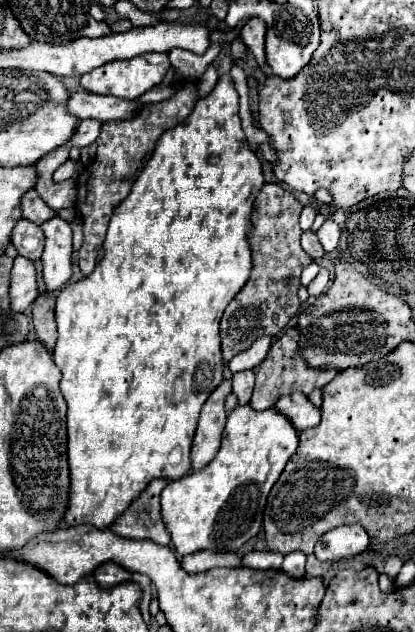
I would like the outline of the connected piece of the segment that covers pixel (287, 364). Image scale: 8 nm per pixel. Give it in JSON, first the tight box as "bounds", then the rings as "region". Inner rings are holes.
{"bounds":[250,328,336,410],"region":[[[296,328],[286,330],[284,334],[280,334],[274,344],[270,346],[266,358],[254,368],[256,374],[256,384],[254,384],[254,392],[250,398],[250,406],[254,410],[264,410],[270,408],[280,396],[284,394],[292,394],[292,392],[304,392],[306,396],[316,390],[316,388],[324,388],[328,382],[332,382],[332,378],[336,376],[336,372],[320,372],[320,370],[312,370],[304,364],[304,360],[296,354],[296,346],[298,346],[298,332]]]}

